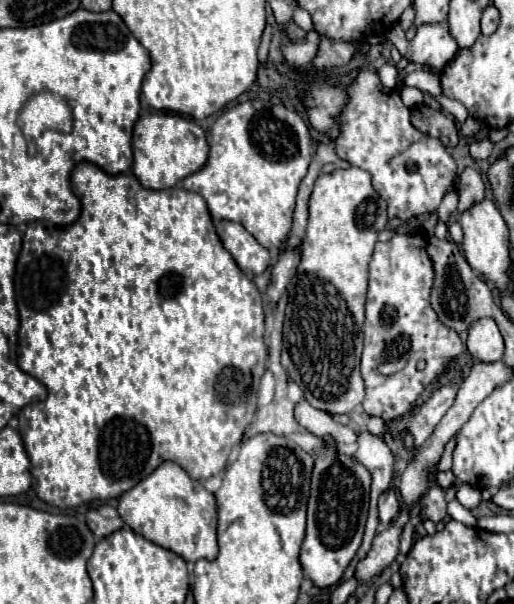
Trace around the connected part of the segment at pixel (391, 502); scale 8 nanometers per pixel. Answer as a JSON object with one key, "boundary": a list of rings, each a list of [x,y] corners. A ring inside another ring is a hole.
{"boundary":[[[385,490],[379,500],[379,520],[383,524],[389,524],[399,512],[399,498],[393,490]]]}

